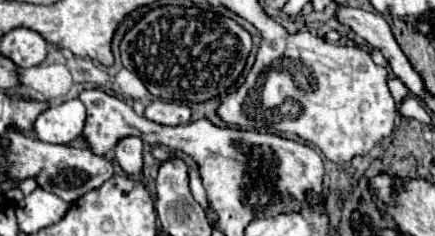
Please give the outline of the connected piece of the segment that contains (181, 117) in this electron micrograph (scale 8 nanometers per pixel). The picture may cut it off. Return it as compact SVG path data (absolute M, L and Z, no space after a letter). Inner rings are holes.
M154 99L146 107L146 117L154 123L160 123L160 125L182 125L182 123L190 123L192 109L188 105L178 105L178 103Z

